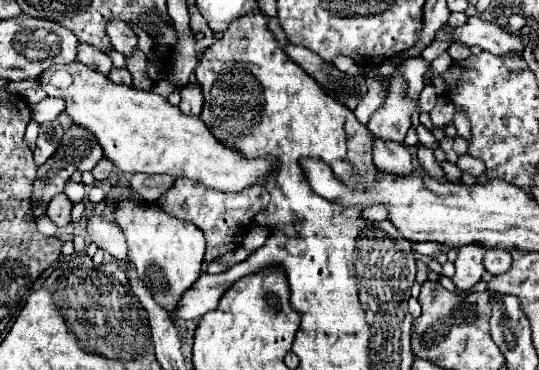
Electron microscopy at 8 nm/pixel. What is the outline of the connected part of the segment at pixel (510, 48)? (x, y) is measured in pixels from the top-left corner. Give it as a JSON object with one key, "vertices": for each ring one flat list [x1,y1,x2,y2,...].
{"vertices":[[469,17,469,21,463,27,445,31,439,29,437,39,447,39,447,41,461,41,465,45,479,45,481,49,495,53,495,55,523,55,523,39,517,33,511,33,499,25,487,23,479,17]]}

